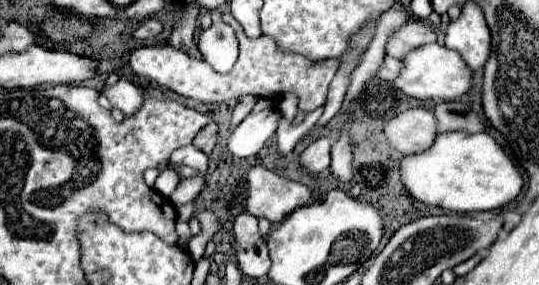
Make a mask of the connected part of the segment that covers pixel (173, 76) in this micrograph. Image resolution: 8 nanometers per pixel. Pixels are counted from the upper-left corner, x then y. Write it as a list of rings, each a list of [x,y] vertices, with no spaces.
[[[222,16],[222,20],[234,28],[236,38],[240,42],[240,56],[236,60],[236,66],[228,74],[217,73],[204,60],[193,59],[184,50],[176,50],[174,46],[144,46],[130,54],[130,66],[132,70],[148,78],[150,82],[156,82],[168,90],[174,90],[186,98],[194,98],[200,102],[226,102],[236,100],[238,96],[252,94],[252,96],[284,96],[286,92],[296,94],[298,108],[302,112],[310,112],[326,102],[328,86],[340,68],[340,60],[320,60],[310,62],[304,56],[290,54],[290,52],[276,52],[276,42],[270,36],[260,36],[256,40],[248,38],[238,24],[234,16]]]

